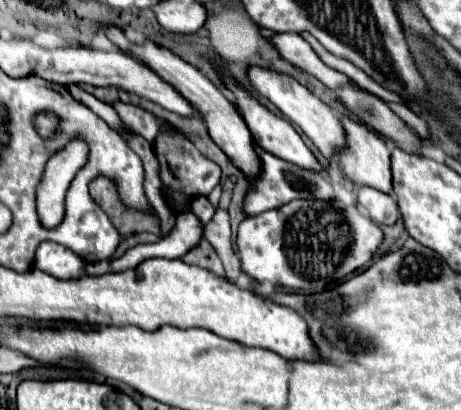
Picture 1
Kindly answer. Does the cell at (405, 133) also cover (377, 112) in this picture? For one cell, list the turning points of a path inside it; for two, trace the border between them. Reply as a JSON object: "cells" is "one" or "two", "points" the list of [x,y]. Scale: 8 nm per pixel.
{"cells":"one","points":[[388,128]]}

